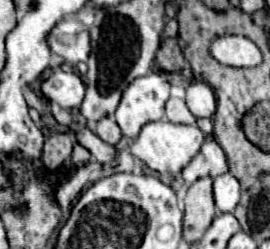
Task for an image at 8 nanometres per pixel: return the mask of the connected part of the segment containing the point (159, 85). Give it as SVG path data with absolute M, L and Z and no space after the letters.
M148 73L134 79L122 93L116 109L116 123L128 139L140 133L140 127L148 121L164 117L164 105L170 97L170 83L162 73Z

